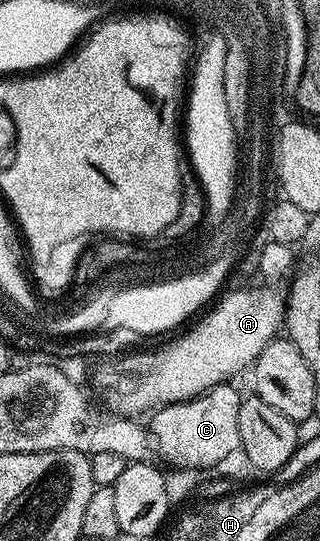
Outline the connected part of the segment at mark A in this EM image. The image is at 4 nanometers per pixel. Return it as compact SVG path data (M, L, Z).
M265 287L269 288L229 292L216 301L217 309L202 324L195 325L174 344L138 356L125 354L117 360L122 359L118 364L107 365L97 376L104 407L119 416L137 418L140 412L149 414L168 404L193 400L208 388L232 381L232 376L239 375L244 368L246 371L285 323L286 297L273 289L276 287Z

